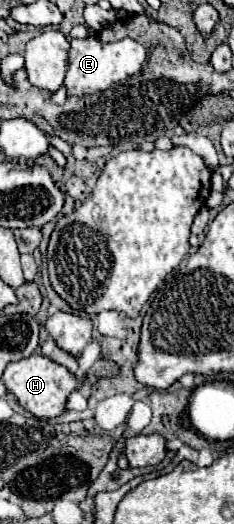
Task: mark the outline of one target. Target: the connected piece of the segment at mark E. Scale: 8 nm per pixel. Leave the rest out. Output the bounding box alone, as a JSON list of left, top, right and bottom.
[64,37,146,97]

